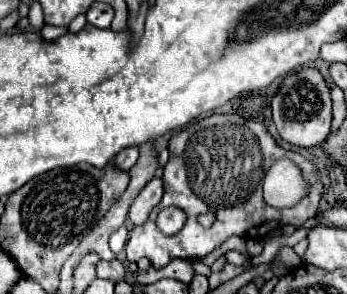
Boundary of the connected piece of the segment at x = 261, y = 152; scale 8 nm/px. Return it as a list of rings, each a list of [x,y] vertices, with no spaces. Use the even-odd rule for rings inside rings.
[[[210,115],[176,133],[168,141],[168,151],[170,159],[164,167],[162,177],[164,197],[160,205],[152,209],[144,225],[134,225],[130,229],[130,239],[126,243],[128,261],[148,257],[154,267],[164,267],[176,257],[202,259],[216,247],[220,247],[230,235],[248,235],[254,227],[256,237],[262,225],[270,225],[270,229],[280,225],[300,227],[318,213],[324,185],[320,181],[316,165],[296,151],[282,149],[268,133],[264,123],[250,121],[240,115]],[[280,157],[290,157],[304,171],[304,177],[310,183],[310,195],[290,209],[270,207],[262,197],[264,175],[270,165]],[[168,205],[180,207],[188,215],[184,229],[176,235],[164,235],[154,223],[158,211]],[[208,211],[216,213],[216,223],[210,229],[204,229],[200,223],[196,223],[196,217]]]

